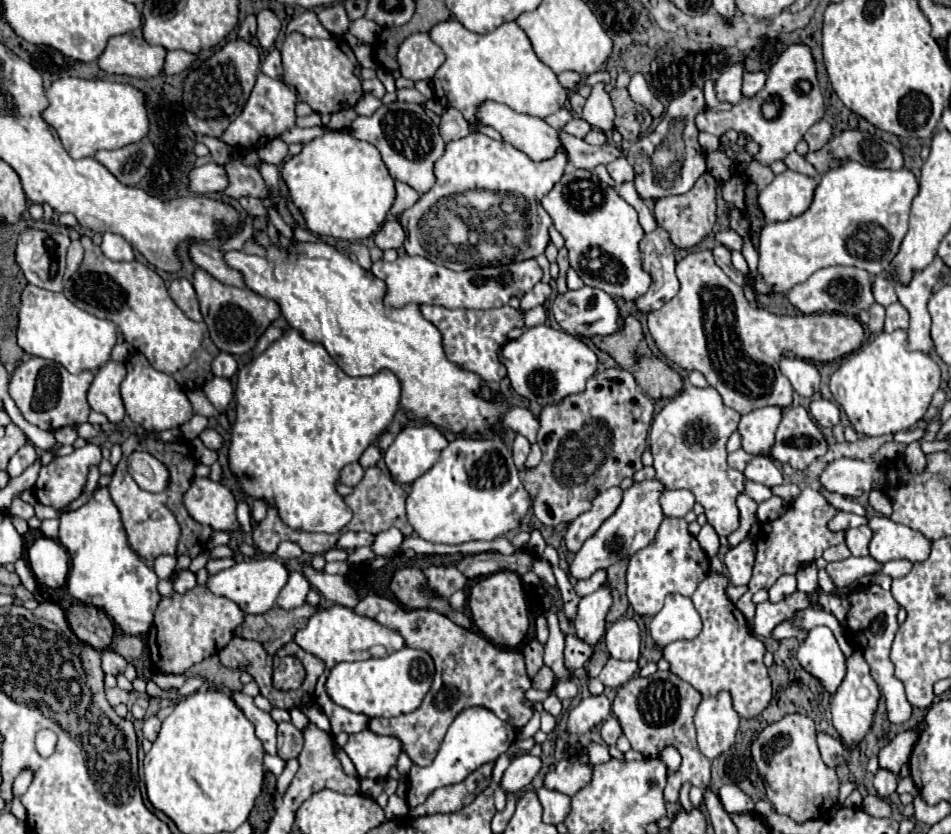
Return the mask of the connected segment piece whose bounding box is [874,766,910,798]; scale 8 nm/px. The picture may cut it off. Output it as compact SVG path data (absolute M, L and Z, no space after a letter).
M908 766L900 768L900 774L894 774L894 772L888 772L886 768L880 768L876 772L876 778L874 778L874 788L878 792L880 798L888 798L894 790L896 790L896 782L900 776L908 776Z

